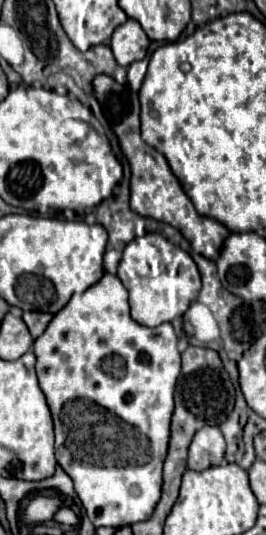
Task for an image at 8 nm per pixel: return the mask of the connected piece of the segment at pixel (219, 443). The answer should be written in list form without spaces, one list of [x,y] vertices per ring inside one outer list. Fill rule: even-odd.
[[[205,425],[199,429],[189,445],[189,469],[203,471],[213,465],[221,465],[225,455],[225,439],[217,427]]]

